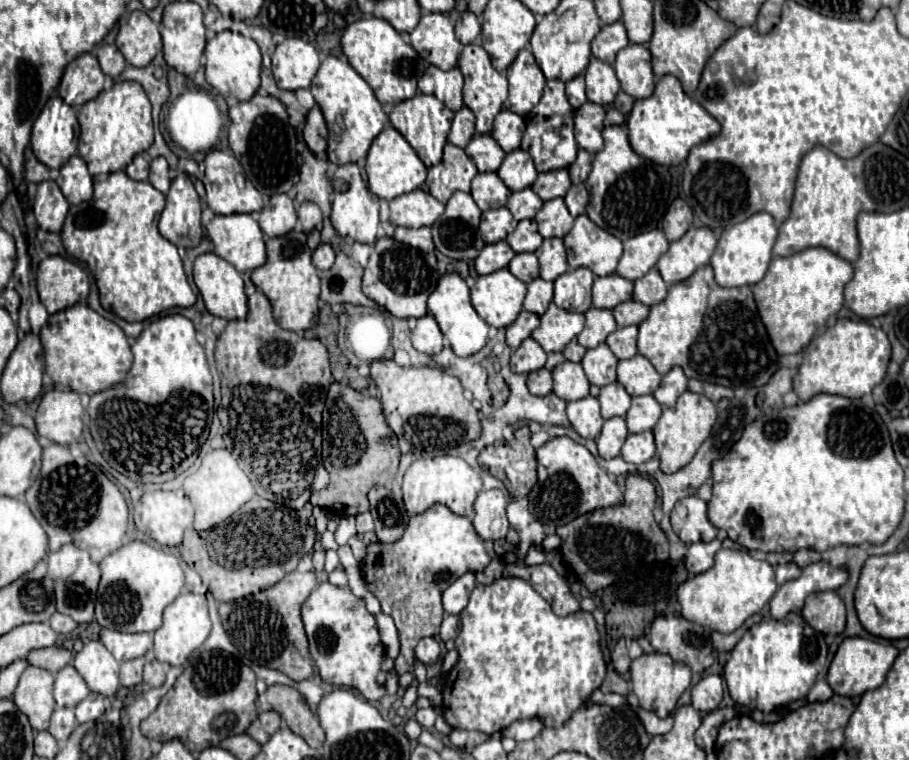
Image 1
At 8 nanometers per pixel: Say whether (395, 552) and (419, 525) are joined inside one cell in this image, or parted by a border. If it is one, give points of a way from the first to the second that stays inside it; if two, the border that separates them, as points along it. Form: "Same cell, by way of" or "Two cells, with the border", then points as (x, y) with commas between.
Same cell, by way of (413, 544)

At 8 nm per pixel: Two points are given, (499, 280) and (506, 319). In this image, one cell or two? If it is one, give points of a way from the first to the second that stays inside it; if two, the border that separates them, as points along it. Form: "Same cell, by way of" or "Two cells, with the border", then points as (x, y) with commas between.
Same cell, by way of (506, 307)

